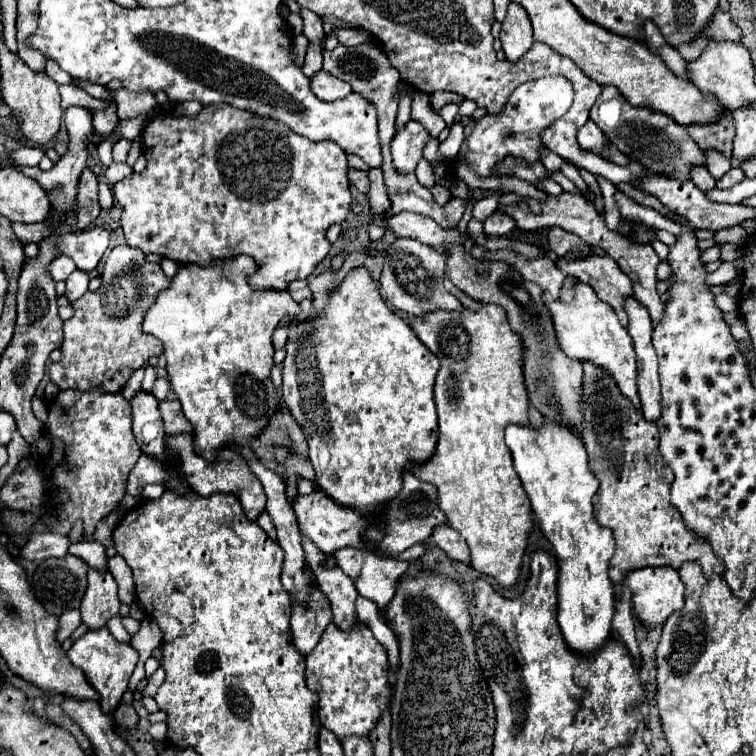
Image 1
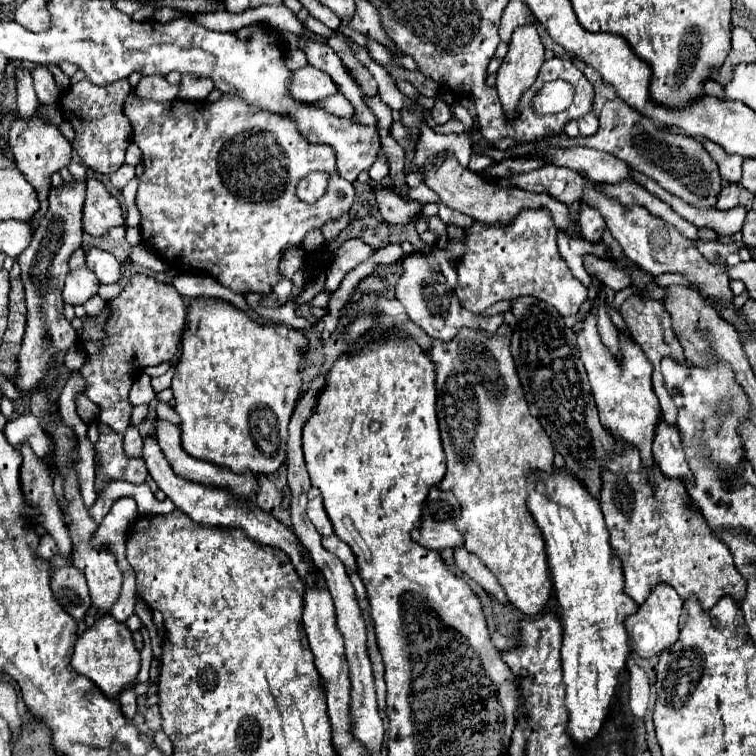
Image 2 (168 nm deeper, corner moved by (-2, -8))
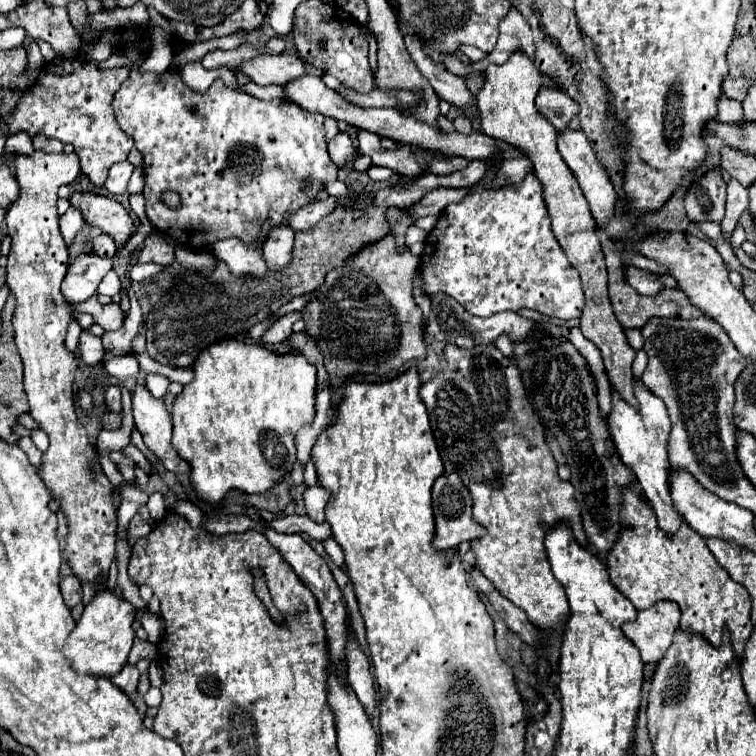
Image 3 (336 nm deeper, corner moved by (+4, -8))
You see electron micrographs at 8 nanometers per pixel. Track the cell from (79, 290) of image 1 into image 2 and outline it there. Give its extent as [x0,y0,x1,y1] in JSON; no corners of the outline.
[63,265,99,305]

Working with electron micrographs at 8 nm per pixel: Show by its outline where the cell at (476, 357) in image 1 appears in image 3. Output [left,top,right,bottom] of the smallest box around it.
[421,343,589,629]

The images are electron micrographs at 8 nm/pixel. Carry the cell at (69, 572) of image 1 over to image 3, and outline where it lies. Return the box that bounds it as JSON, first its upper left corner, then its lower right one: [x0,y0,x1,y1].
[61,575,81,609]

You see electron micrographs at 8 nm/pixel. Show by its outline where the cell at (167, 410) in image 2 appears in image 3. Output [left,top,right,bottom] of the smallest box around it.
[147,375,169,397]

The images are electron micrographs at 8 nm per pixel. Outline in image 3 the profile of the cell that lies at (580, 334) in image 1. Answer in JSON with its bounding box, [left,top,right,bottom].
[607,379,683,533]

